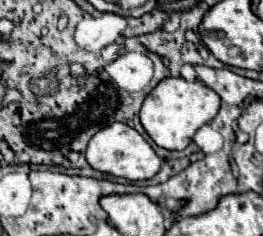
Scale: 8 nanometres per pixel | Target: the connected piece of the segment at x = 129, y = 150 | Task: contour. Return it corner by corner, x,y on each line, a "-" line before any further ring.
114,122
114,124
98,130
88,144
86,158
92,168
102,170
112,176
128,178
132,182
152,178
160,170
160,164
162,164
162,158
154,152
154,148
146,142
146,138
122,122

